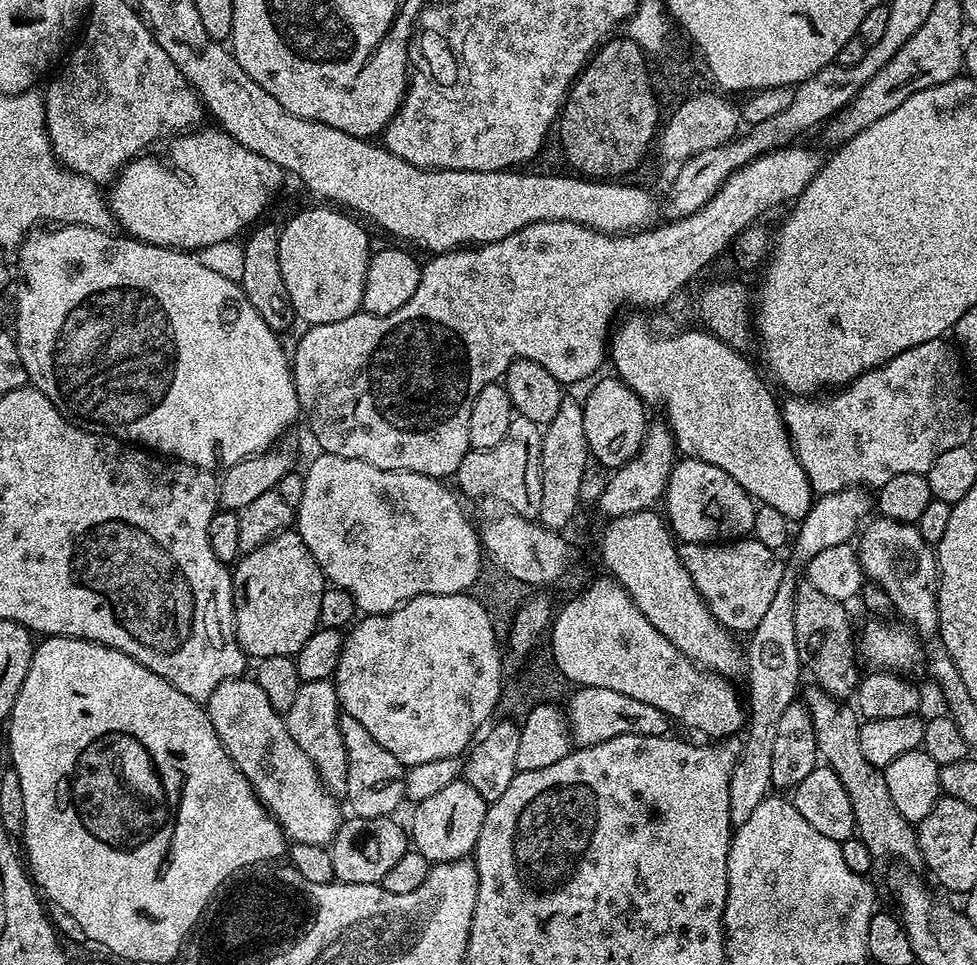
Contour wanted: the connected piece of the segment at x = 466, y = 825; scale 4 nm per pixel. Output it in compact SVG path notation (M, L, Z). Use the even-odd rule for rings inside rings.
M463 778L450 782L438 794L415 805L410 824L410 840L415 851L420 852L432 864L445 864L451 860L471 857L476 851L478 834L482 834L482 822L486 822L489 801L467 784Z

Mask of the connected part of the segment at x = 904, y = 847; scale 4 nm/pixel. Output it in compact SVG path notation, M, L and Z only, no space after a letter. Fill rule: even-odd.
M818 687L803 689L802 703L808 709L810 722L814 722L814 738L819 759L838 774L846 794L850 794L850 807L854 809L855 835L870 850L873 861L880 862L883 856L893 856L906 863L917 863L916 829L909 820L902 818L886 790L886 778L883 771L876 768L862 754L860 737L861 717L855 707L843 699L831 696Z

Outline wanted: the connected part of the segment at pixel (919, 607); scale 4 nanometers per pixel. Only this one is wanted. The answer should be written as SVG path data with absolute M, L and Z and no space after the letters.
M876 518L872 525L859 533L858 551L865 577L877 584L888 595L891 607L896 610L907 627L917 637L935 637L940 630L936 609L936 589L940 572L936 569L936 553L933 545L922 538L915 524L903 524L897 520Z

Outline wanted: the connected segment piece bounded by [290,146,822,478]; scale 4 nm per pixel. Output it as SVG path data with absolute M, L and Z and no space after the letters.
M777 146L762 156L756 156L746 166L742 166L694 214L675 219L672 224L664 224L661 228L649 227L635 234L609 234L599 232L593 228L587 228L574 222L565 220L543 220L522 226L514 234L502 238L498 242L457 248L454 252L441 252L433 255L429 264L425 263L420 270L418 290L414 290L410 302L394 310L394 314L375 316L363 310L353 314L350 318L342 318L342 322L326 322L325 324L313 324L307 329L308 333L296 344L296 353L290 356L292 377L298 394L298 402L303 419L308 419L308 428L316 439L321 453L329 452L342 458L350 458L358 462L370 462L370 466L378 466L382 470L398 470L399 472L417 472L437 478L455 477L458 466L462 466L462 458L470 450L468 443L468 431L470 430L470 410L474 410L474 398L482 394L486 386L497 383L503 377L507 368L516 360L533 360L542 366L542 370L550 370L550 374L562 386L576 384L587 376L595 377L600 363L605 363L606 353L610 348L610 329L613 327L612 319L616 316L619 308L632 308L628 310L644 310L640 308L659 309L674 294L687 289L691 280L711 262L715 256L720 256L729 251L730 245L735 241L742 230L746 230L751 224L761 219L763 212L771 210L775 204L787 205L795 201L796 197L814 182L822 163L819 156L812 148L796 148L797 146Z

